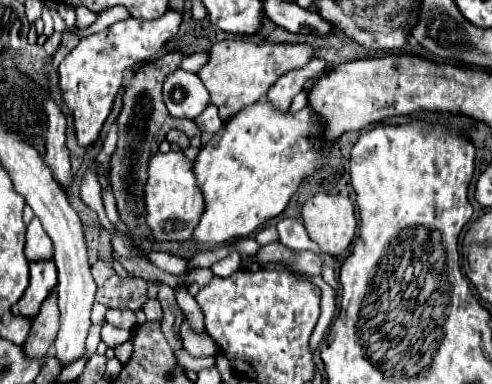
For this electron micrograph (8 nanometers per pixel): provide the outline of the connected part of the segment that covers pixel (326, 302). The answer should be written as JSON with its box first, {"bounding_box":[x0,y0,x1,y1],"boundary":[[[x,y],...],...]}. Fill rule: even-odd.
{"bounding_box":[309,283,337,353],"boundary":[[[327,283],[317,285],[317,287],[321,289],[321,315],[319,315],[319,321],[317,321],[315,329],[313,329],[311,341],[309,341],[311,353],[317,349],[321,337],[325,335],[327,327],[331,325],[331,321],[333,321],[333,317],[335,317],[335,313],[337,313],[337,307],[335,307],[335,291],[333,291]]]}

